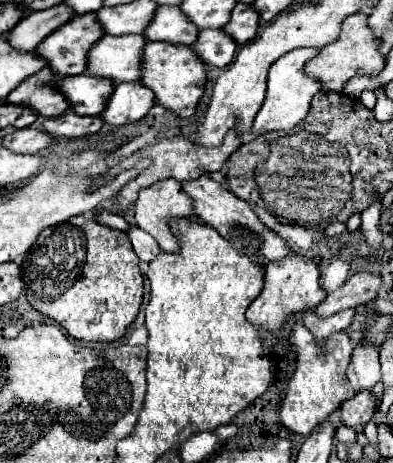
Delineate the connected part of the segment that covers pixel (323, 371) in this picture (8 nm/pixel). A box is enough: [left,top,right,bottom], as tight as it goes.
[280,322,354,436]

